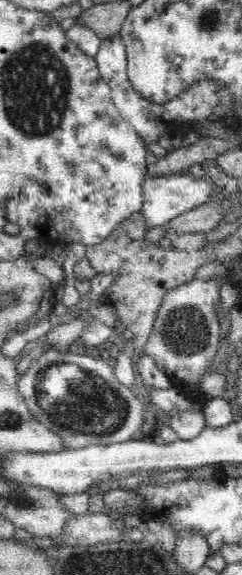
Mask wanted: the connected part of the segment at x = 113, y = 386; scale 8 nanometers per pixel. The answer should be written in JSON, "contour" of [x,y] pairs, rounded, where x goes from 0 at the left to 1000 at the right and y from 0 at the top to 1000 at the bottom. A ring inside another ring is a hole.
{"contour":[[[190,605],[169,612],[165,621],[153,626],[136,626],[136,630],[120,637],[120,642],[91,654],[70,652],[70,673],[79,675],[87,685],[95,685],[95,694],[103,694],[103,697],[112,699],[124,717],[194,746],[207,746],[219,753],[231,753],[248,760],[269,783],[314,783],[380,774],[488,772],[533,765],[587,762],[579,746],[583,739],[599,736],[599,729],[591,727],[591,710],[603,703],[591,687],[566,689],[566,685],[558,687],[550,683],[550,677],[541,673],[508,670],[483,659],[483,654],[475,654],[467,635],[450,635],[438,628],[426,628],[426,624],[417,621],[405,621],[401,617],[376,617],[376,610],[368,610],[368,617],[335,617],[289,610],[244,612],[236,607]]]}

